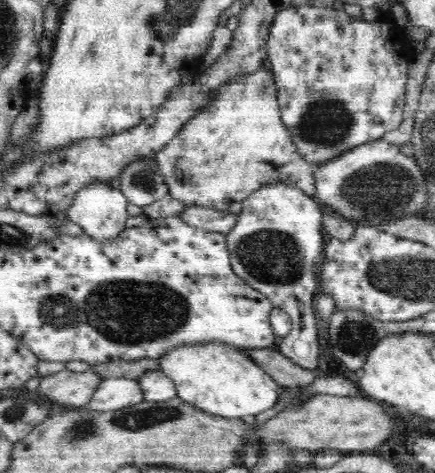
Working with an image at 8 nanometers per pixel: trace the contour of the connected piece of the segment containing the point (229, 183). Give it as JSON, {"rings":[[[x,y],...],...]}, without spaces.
{"rings":[[[263,68],[239,74],[219,86],[215,93],[211,93],[201,111],[185,122],[179,133],[176,133],[176,136],[155,155],[170,196],[181,200],[187,206],[209,207],[238,215],[243,210],[243,201],[251,193],[275,182],[287,182],[308,193],[309,196],[315,195],[316,168],[300,159],[300,155],[296,153],[290,133],[283,125],[277,101],[278,87],[274,74]]]}

